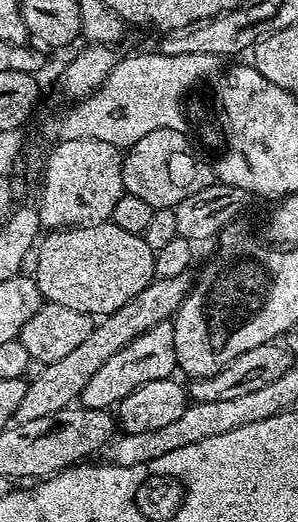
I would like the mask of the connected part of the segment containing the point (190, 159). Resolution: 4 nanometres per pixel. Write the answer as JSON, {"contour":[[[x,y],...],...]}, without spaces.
{"contour":[[[151,130],[130,146],[121,158],[123,170],[123,186],[126,192],[135,194],[135,198],[143,198],[152,208],[176,208],[183,198],[191,198],[191,194],[199,194],[207,186],[215,182],[215,172],[209,164],[193,149],[188,135],[182,130]]]}

